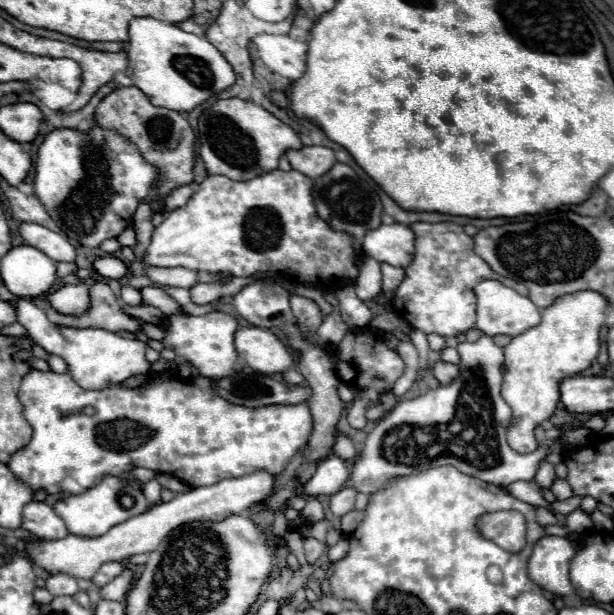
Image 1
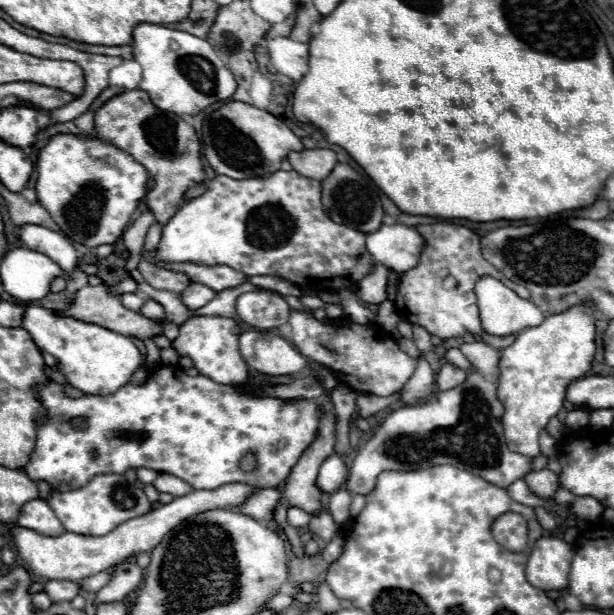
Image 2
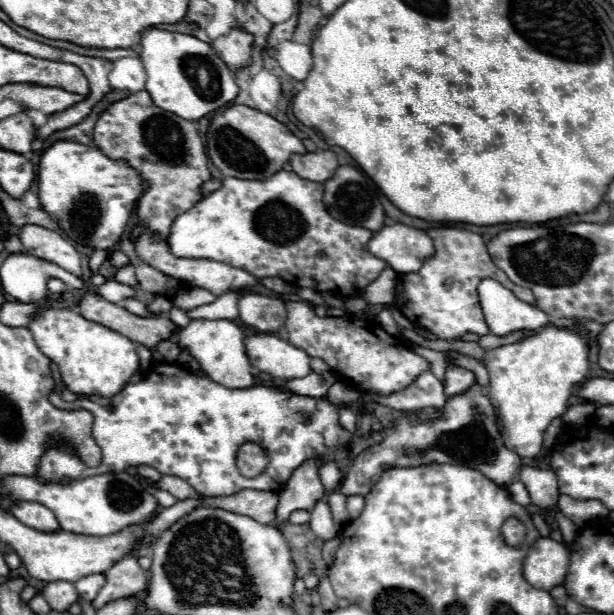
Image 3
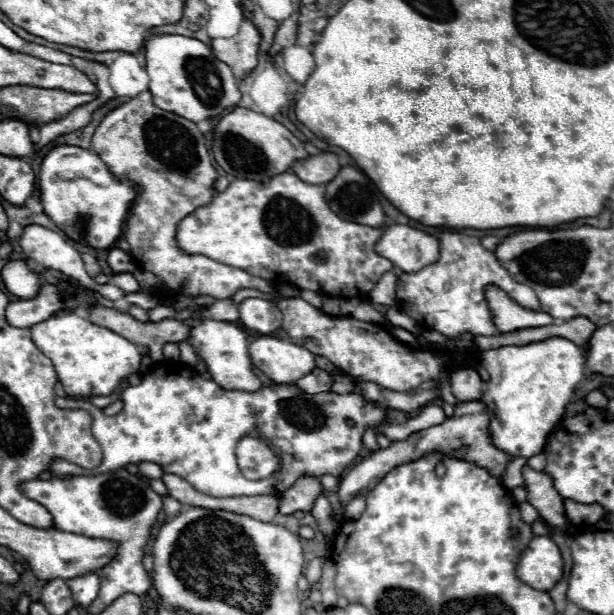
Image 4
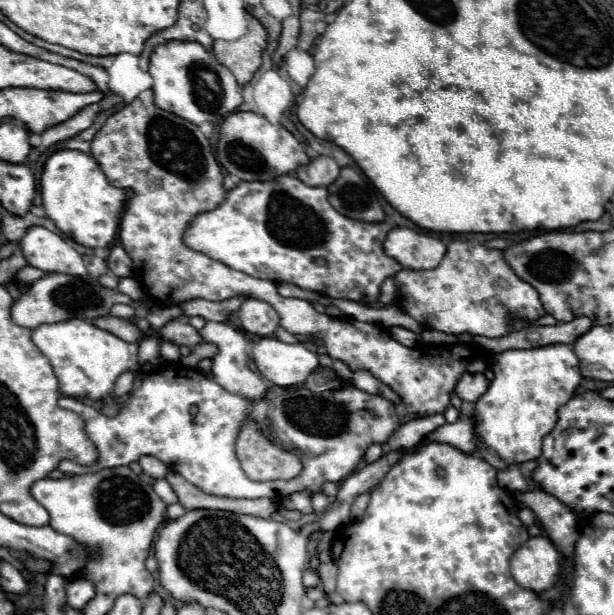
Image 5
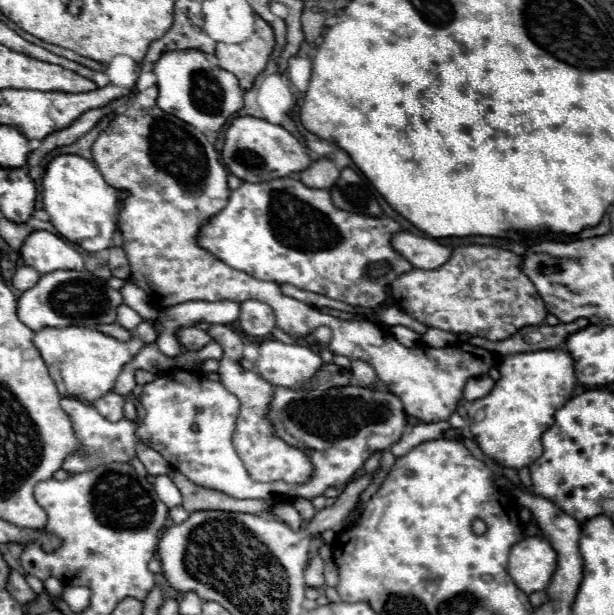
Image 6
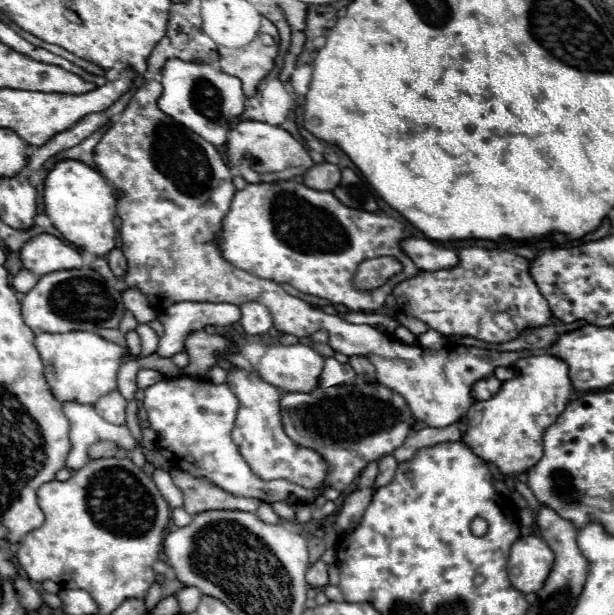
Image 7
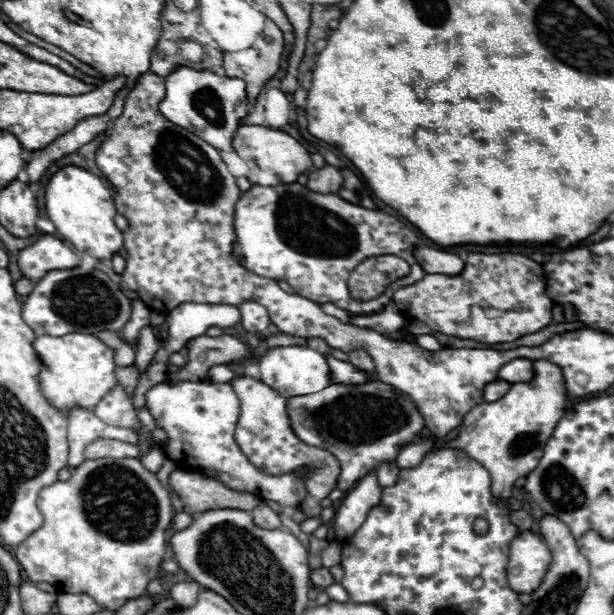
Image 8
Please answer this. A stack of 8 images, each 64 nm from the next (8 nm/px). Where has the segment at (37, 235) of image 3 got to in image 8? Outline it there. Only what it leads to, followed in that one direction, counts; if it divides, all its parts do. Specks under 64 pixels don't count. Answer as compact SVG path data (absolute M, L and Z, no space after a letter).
M42 234L32 246L18 254L18 268L22 276L32 282L38 282L52 270L76 266L80 266L80 256L56 236Z

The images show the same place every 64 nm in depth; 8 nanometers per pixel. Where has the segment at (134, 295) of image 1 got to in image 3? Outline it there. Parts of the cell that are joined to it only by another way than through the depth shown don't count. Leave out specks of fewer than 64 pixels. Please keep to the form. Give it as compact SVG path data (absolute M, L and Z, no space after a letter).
M126 298L126 310L132 312L132 314L136 314L136 316L150 316L146 304L140 302L140 300L130 300L130 298Z

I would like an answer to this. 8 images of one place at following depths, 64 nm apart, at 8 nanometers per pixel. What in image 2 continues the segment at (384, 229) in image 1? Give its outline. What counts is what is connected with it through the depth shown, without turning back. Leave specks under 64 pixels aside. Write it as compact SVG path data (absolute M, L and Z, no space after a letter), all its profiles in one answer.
M382 224L376 232L368 234L366 248L376 262L388 266L398 274L404 274L416 268L416 264L420 262L424 238L412 226Z

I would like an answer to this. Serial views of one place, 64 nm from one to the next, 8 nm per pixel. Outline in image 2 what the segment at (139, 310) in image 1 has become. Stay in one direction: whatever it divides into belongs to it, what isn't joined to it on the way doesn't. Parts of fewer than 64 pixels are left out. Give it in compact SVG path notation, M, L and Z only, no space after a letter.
M148 300L144 306L142 306L142 310L140 310L146 318L152 318L152 320L164 320L164 306L162 304L158 304L156 300Z

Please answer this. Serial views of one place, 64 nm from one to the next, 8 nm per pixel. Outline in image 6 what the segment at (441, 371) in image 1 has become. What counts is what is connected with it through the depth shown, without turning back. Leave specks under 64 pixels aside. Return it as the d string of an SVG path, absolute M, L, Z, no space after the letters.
M478 376L478 378L472 378L466 382L466 388L464 388L464 398L466 400L478 400L478 398L484 398L488 396L488 392L492 392L494 388L494 380L490 376Z

